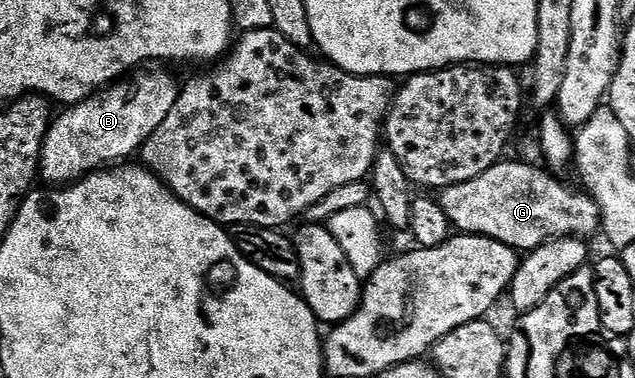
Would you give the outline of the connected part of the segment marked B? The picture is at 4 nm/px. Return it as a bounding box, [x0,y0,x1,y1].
[39,68,181,188]

